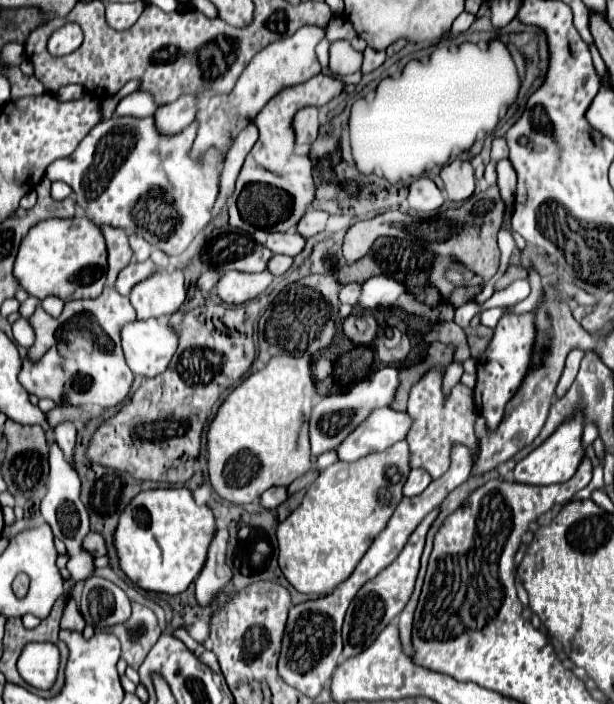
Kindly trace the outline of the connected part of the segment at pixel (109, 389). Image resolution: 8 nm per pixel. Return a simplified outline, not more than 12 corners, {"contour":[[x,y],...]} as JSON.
{"contour":[[106,287],[96,299],[42,307],[30,317],[36,343],[56,347],[70,405],[120,405],[134,373],[122,325],[128,297]]}

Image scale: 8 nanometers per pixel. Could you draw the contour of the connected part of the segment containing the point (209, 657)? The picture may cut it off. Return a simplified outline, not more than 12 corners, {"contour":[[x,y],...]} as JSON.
{"contour":[[212,651],[198,655],[212,671],[216,683],[222,681],[218,659]]}

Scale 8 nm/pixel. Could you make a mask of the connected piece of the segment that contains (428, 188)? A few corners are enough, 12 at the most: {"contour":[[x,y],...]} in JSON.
{"contour":[[428,177],[410,185],[414,211],[436,211],[446,201]]}

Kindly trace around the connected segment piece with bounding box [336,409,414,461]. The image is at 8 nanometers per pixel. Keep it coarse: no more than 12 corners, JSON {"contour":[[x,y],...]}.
{"contour":[[376,409],[336,449],[340,461],[406,441],[406,411]]}

